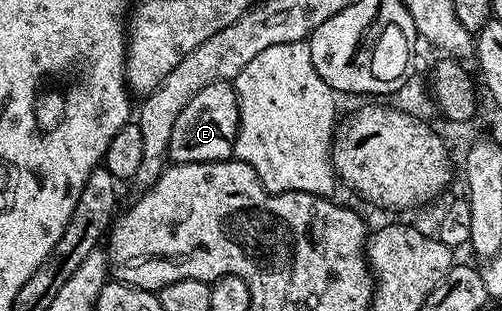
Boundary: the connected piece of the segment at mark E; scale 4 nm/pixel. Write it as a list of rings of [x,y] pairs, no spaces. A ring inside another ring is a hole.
[[[216,81],[198,91],[198,95],[194,95],[190,103],[182,107],[170,135],[168,157],[181,165],[195,161],[229,160],[236,147],[236,132],[239,126],[240,112],[235,88],[231,84]]]

